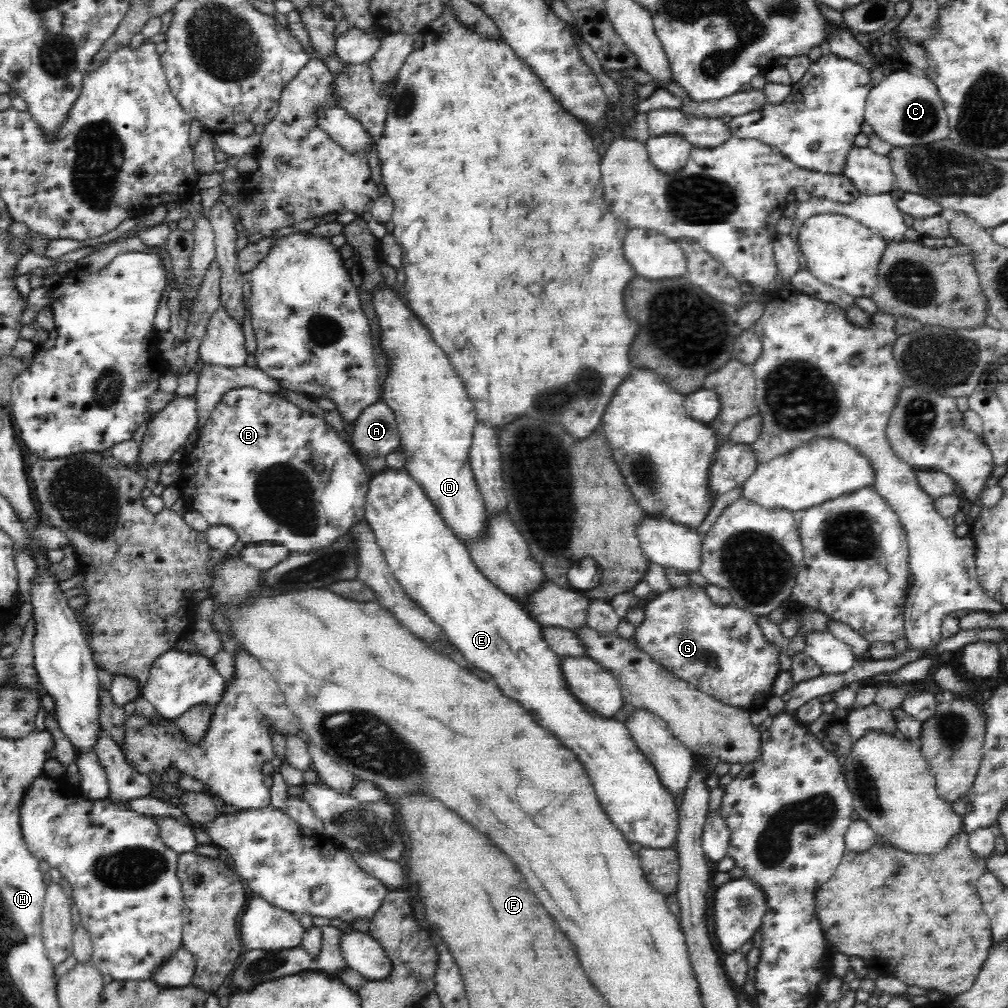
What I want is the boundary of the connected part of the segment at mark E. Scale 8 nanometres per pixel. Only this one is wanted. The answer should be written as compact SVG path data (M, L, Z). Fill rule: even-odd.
M385 468L379 473L373 473L368 482L364 510L364 519L371 526L390 570L406 594L442 628L446 638L458 649L466 662L488 672L504 696L516 700L531 713L536 724L548 729L565 748L576 754L591 781L600 807L625 839L635 848L672 848L676 832L679 831L679 810L676 804L673 804L675 798L663 788L656 770L636 747L625 723L601 717L569 691L561 671L561 657L545 641L543 627L530 618L525 608L500 591L479 571L470 551L451 532L451 528L436 511L435 504L432 504L423 488L407 470Z

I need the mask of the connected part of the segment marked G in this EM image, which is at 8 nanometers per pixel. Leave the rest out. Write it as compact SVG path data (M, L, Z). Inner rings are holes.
M690 582L686 586L668 586L644 608L644 620L634 630L635 645L648 653L656 664L661 664L672 676L680 677L689 685L732 707L753 712L764 708L774 696L772 686L782 671L778 662L780 650L768 642L758 624L759 615L738 608L734 604L714 604L704 586Z

